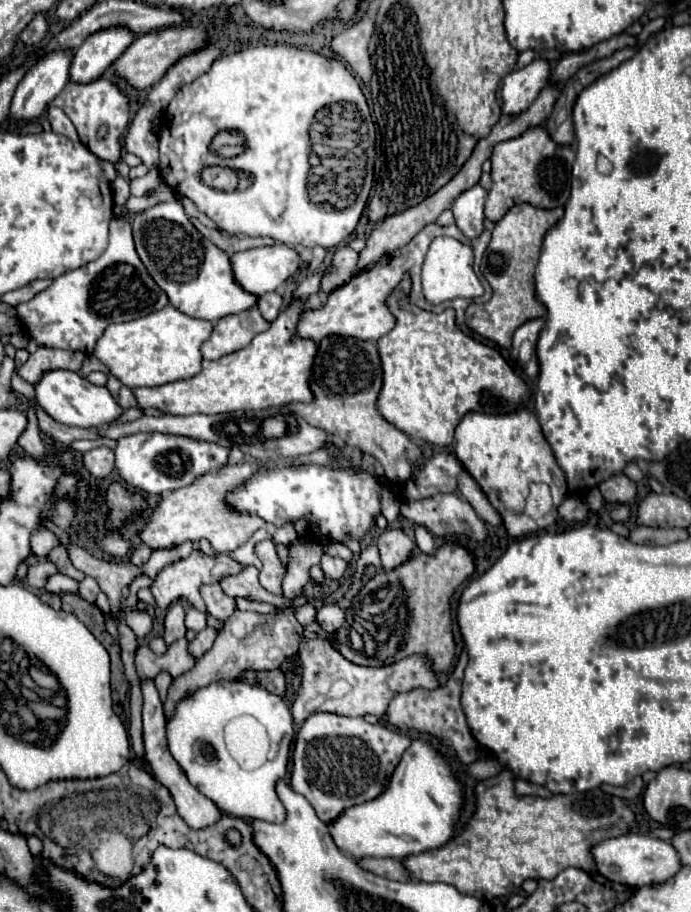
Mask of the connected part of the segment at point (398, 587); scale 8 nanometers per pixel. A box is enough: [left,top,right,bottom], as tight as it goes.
[325,544,475,672]

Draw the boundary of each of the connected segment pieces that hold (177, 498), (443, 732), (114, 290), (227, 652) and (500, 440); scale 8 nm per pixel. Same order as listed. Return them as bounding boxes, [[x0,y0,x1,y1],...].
[[137,462,297,552],[387,652,485,764],[17,216,167,354],[165,604,301,716],[455,406,567,538]]

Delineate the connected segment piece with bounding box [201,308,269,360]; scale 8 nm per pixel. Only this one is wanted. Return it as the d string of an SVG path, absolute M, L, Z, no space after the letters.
M249 308L245 312L225 316L215 324L211 338L201 346L203 358L217 360L225 354L237 352L267 328L269 322L261 316L259 308Z

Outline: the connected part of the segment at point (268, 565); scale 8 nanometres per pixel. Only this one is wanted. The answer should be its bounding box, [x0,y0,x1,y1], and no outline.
[255,540,285,594]

